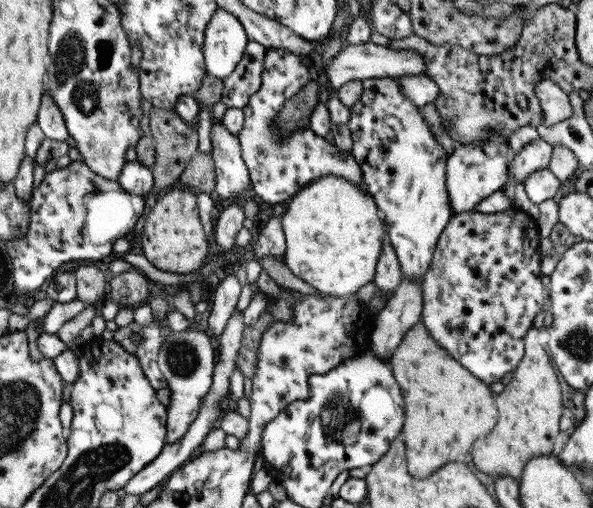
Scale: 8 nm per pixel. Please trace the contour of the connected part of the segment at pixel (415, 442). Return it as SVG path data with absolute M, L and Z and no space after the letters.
M424 323L414 324L404 334L389 363L404 392L405 421L399 438L404 442L407 469L413 477L426 478L446 463L463 460L478 438L492 432L499 412L490 387L440 348Z

